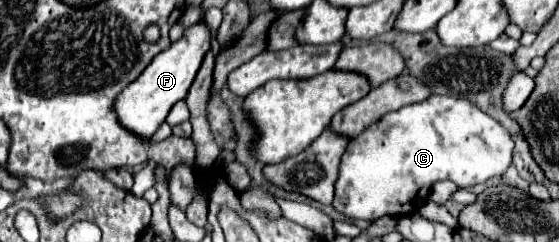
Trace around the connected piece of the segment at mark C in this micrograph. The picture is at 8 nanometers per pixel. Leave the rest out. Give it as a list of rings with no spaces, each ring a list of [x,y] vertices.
[[[430,96],[424,102],[404,106],[396,112],[382,116],[376,124],[368,126],[360,136],[348,142],[340,160],[340,174],[336,180],[334,210],[354,220],[374,222],[382,216],[406,216],[416,212],[428,200],[432,186],[438,180],[452,180],[458,188],[486,182],[488,178],[502,176],[512,164],[514,142],[510,134],[488,114],[470,106],[462,98]]]

